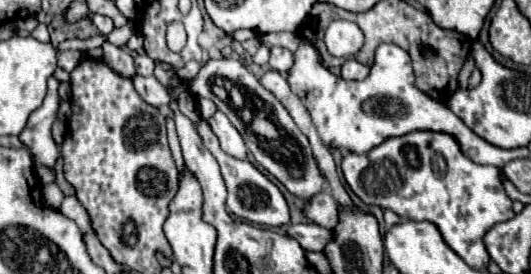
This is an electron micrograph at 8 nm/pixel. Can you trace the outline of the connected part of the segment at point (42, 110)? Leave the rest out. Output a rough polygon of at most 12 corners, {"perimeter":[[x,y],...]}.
{"perimeter":[[51,76],[43,104],[29,116],[21,142],[35,164],[53,168],[59,150],[51,126],[59,82]]}

